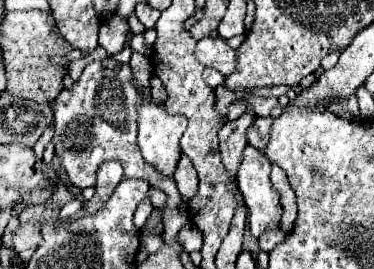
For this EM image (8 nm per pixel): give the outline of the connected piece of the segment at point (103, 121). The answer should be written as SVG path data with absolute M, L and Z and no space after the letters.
M112 57L104 61L90 63L80 79L70 87L62 89L56 97L54 111L54 145L56 153L62 157L62 165L74 187L92 187L96 183L96 171L100 163L108 159L118 159L124 167L124 177L144 179L150 187L166 193L166 205L163 211L163 238L174 241L180 229L189 221L189 215L178 210L180 193L176 189L174 177L164 177L160 171L150 167L136 143L136 103L140 99L138 89L130 83L132 69L130 65L118 63Z

